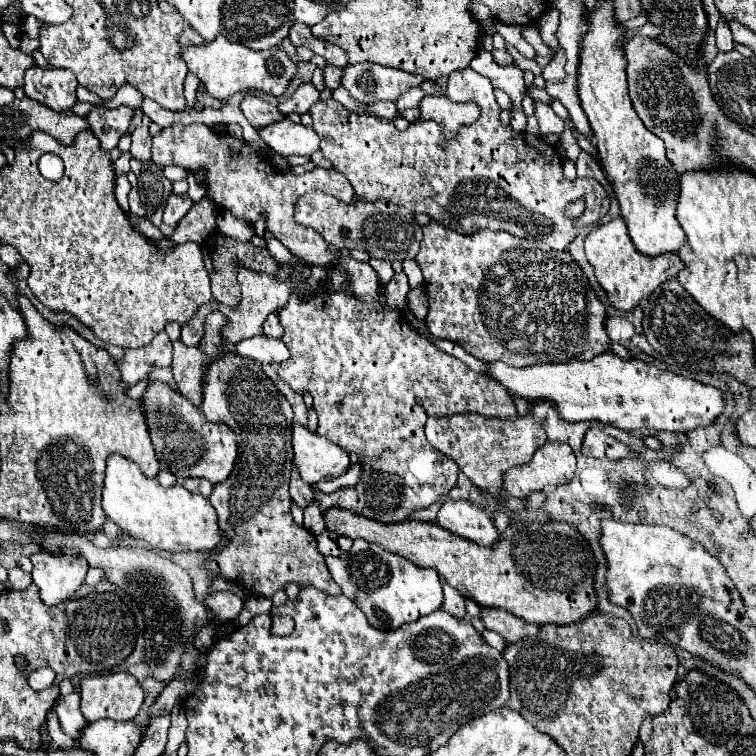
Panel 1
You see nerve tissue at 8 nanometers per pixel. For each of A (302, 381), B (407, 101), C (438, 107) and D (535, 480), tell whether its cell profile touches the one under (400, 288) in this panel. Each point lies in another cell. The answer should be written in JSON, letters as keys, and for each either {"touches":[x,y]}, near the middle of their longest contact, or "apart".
{"A":{"touches":[387,303]},"B":"apart","C":"apart","D":"apart"}

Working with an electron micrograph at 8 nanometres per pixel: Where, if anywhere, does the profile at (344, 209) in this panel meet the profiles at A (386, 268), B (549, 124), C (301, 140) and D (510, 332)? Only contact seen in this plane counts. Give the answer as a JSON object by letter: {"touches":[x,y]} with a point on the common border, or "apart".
{"A":{"touches":[382,259]},"B":"apart","C":"apart","D":{"touches":[420,242]}}

